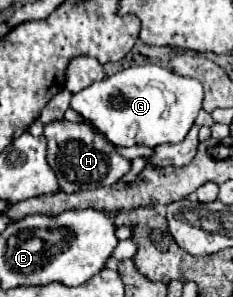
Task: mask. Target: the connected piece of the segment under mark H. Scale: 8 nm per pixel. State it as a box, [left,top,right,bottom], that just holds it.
[44,120,130,194]

